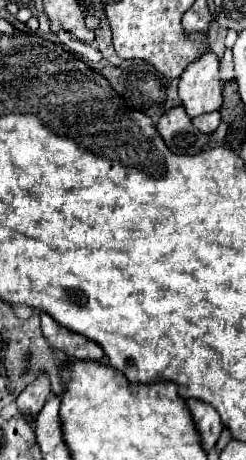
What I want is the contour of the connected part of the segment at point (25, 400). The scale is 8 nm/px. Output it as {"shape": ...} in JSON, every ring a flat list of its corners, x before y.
{"shape":[[40,375,32,385,28,385,20,397,16,399,16,407,26,417,36,417,40,409,44,407,46,399,50,395,50,381,46,375]]}

